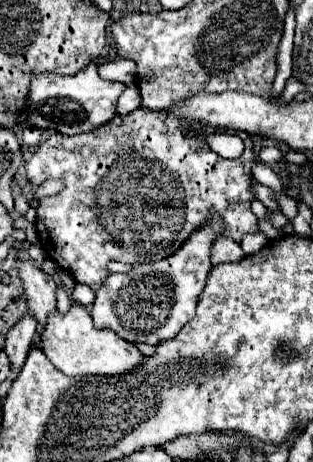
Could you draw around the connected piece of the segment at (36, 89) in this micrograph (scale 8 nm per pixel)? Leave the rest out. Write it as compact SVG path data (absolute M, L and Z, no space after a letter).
M87 66L75 76L55 76L51 72L33 72L29 94L27 94L29 106L27 106L25 120L31 126L55 130L65 136L91 132L93 128L115 118L115 104L123 90L125 90L125 84L107 82L99 78L97 66Z

